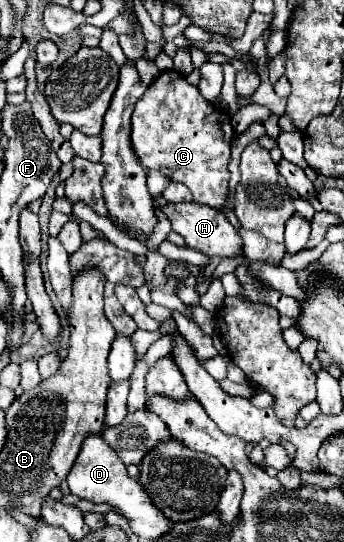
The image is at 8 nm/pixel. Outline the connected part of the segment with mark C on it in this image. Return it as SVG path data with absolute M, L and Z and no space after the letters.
M170 70L162 72L144 92L144 96L136 102L134 114L132 114L132 146L138 154L138 160L144 168L160 170L164 176L168 176L174 182L182 182L190 188L192 196L200 204L208 204L216 210L220 210L228 198L228 182L230 182L230 144L234 138L234 128L230 124L230 116L226 110L214 108L198 90L198 86L192 86L186 82L186 76Z

